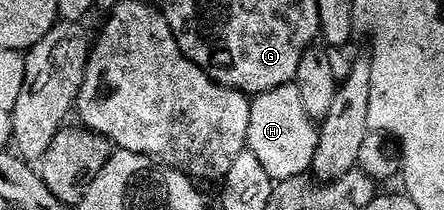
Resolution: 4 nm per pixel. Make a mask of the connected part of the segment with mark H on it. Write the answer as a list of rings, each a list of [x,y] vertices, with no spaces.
[[[286,83],[272,91],[266,91],[251,99],[249,113],[249,137],[247,150],[261,161],[265,173],[273,181],[307,175],[313,165],[313,157],[319,144],[319,127],[305,111],[301,93],[295,83]]]

